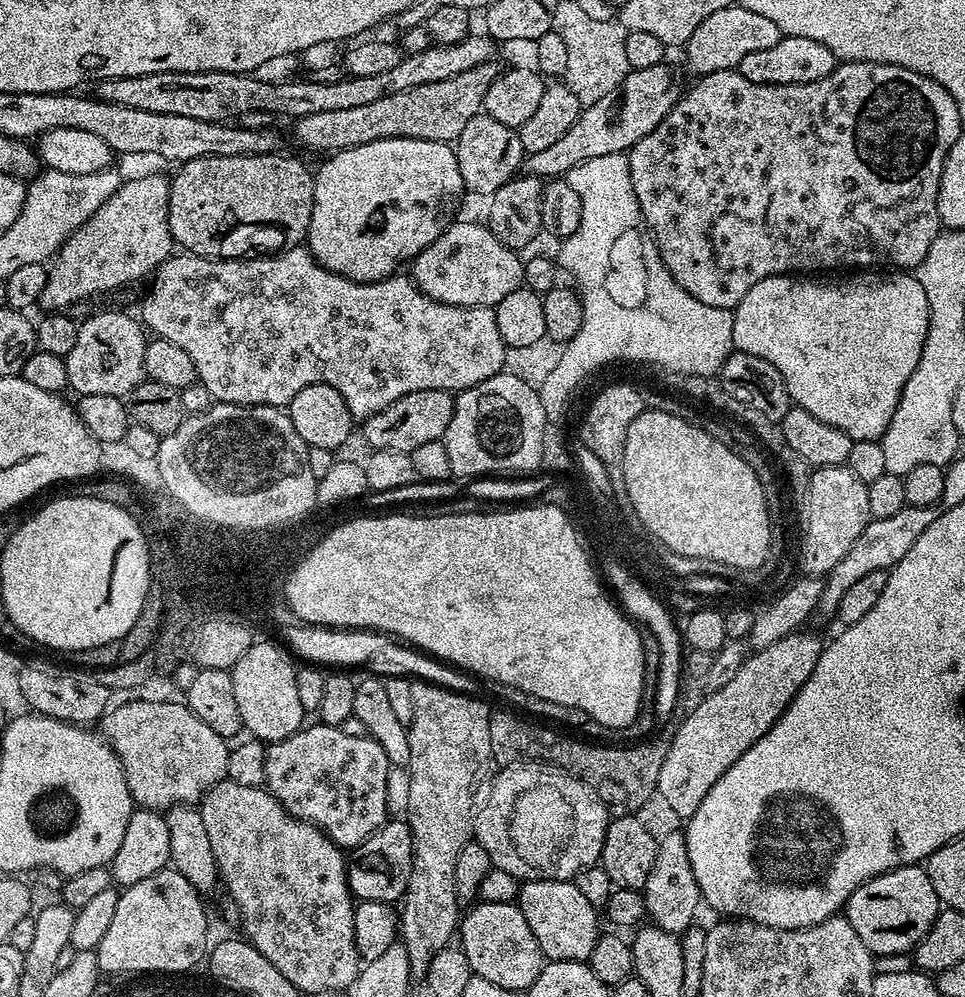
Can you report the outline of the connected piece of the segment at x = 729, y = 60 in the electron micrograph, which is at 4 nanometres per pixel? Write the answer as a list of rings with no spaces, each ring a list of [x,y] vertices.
[[[738,2],[732,3],[728,8],[714,10],[694,34],[690,34],[688,43],[683,45],[684,60],[693,72],[693,77],[699,78],[715,72],[727,72],[739,69],[742,58],[754,50],[766,50],[774,46],[781,38],[781,32],[770,18],[762,14],[754,14],[754,10],[746,10]]]

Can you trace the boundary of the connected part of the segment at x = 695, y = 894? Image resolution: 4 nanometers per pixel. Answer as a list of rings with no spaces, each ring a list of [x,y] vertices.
[[[683,831],[668,832],[664,837],[659,837],[654,866],[650,866],[650,878],[646,878],[642,891],[647,919],[655,927],[681,937],[684,931],[697,923],[696,911],[702,908],[702,901],[694,870],[690,866],[690,854],[686,850]]]

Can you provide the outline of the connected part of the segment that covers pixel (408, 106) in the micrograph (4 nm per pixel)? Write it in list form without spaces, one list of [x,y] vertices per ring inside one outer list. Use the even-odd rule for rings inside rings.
[[[493,62],[491,64],[483,64],[482,66],[474,66],[472,70],[465,70],[462,74],[455,75],[454,78],[445,78],[442,82],[426,82],[426,86],[414,86],[410,90],[401,90],[398,94],[389,94],[386,98],[377,98],[374,102],[363,104],[347,110],[325,110],[322,114],[306,114],[305,116],[295,117],[296,124],[296,140],[304,148],[310,148],[316,152],[324,152],[323,154],[331,154],[333,152],[341,152],[347,148],[354,146],[366,146],[366,142],[378,142],[386,138],[418,138],[426,142],[442,142],[443,144],[454,142],[458,138],[458,134],[462,134],[462,130],[466,127],[466,122],[470,118],[481,115],[482,105],[486,98],[486,90],[490,90],[490,82],[494,82],[494,78],[498,78],[502,71],[501,65]]]

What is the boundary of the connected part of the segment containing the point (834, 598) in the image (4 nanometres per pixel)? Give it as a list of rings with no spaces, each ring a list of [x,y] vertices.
[[[905,506],[902,510],[898,510],[898,514],[893,514],[890,518],[869,520],[866,530],[862,530],[862,534],[858,534],[854,546],[850,546],[850,551],[842,557],[838,566],[834,566],[834,570],[828,572],[818,607],[819,615],[835,617],[838,602],[842,602],[842,594],[846,594],[846,590],[850,590],[850,586],[854,586],[854,582],[860,581],[866,574],[891,570],[895,564],[902,562],[902,558],[906,558],[910,546],[914,546],[914,542],[918,542],[918,538],[926,531],[926,526],[930,526],[930,522],[934,522],[937,515],[935,507]]]

